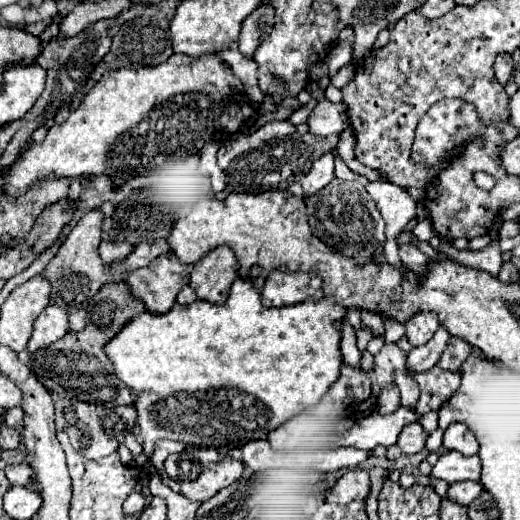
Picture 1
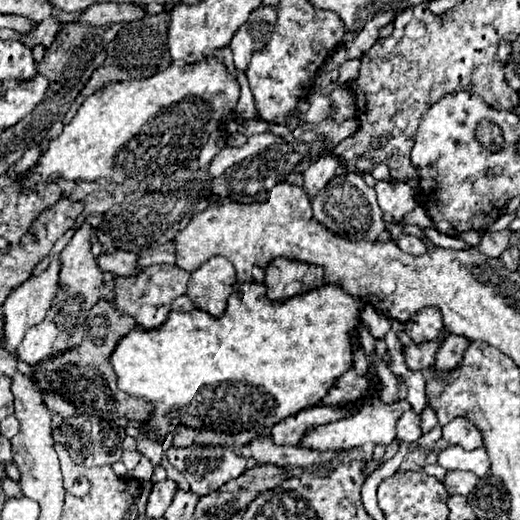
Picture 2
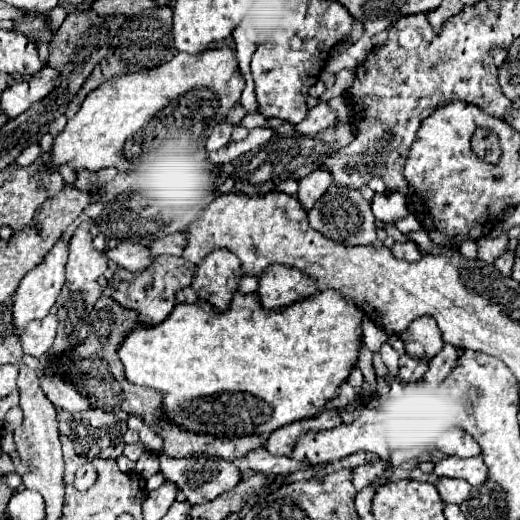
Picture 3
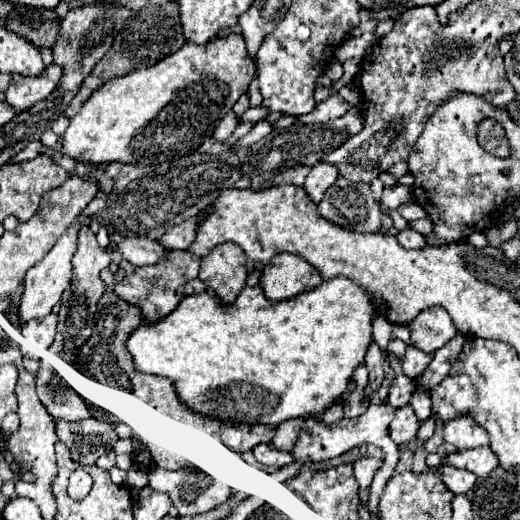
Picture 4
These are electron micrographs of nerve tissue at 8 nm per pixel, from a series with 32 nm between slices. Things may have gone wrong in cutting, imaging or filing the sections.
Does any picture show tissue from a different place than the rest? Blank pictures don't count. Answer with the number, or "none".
none

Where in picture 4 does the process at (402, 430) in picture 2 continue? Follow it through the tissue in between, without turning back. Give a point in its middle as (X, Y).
(405, 427)

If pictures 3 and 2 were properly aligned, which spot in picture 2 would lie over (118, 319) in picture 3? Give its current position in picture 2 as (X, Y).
(114, 327)

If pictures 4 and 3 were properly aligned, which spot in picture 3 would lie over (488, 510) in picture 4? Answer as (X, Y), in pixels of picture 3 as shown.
(481, 519)

